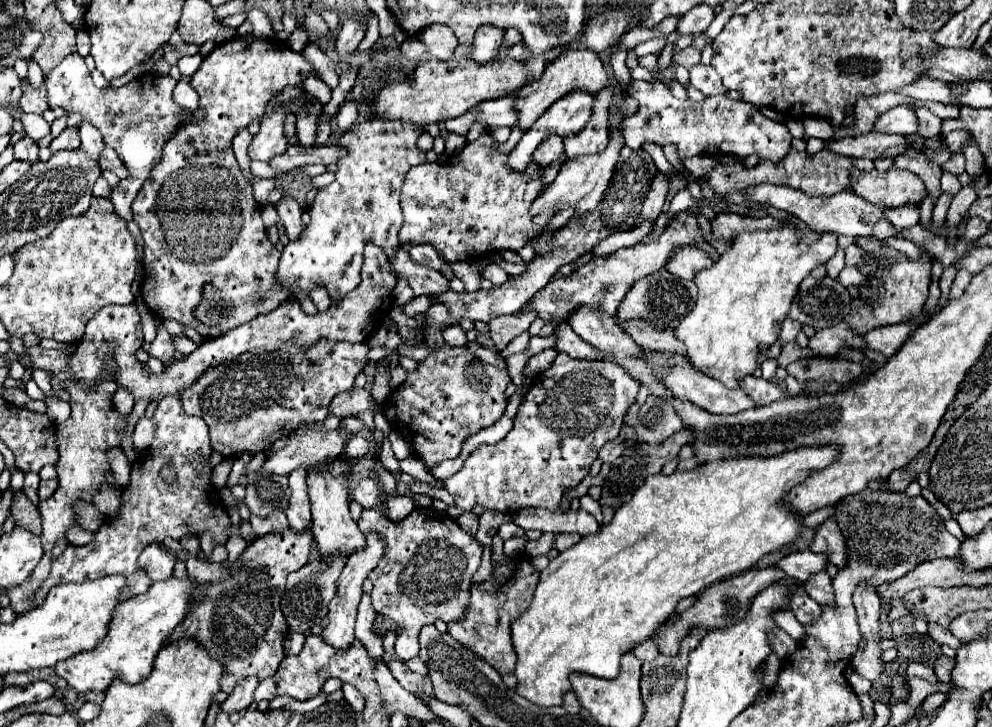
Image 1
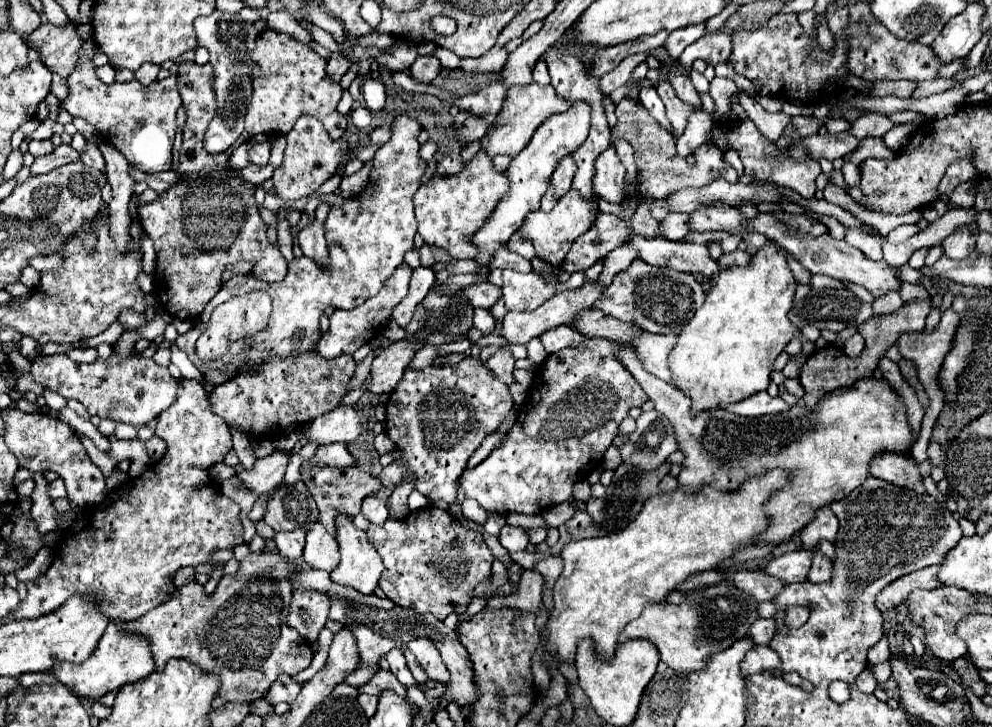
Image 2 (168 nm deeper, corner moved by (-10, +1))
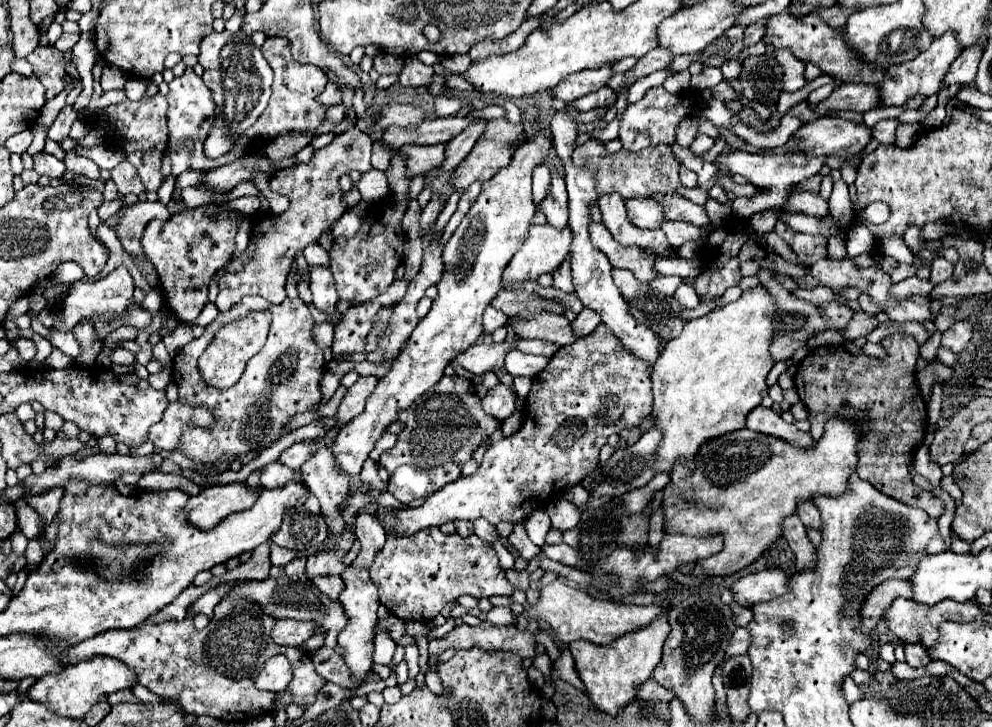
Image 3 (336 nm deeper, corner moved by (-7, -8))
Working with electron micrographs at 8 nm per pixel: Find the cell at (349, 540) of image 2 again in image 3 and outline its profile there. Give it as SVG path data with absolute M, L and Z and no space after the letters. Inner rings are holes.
M347 566L345 572L341 574L343 582L345 582L345 590L341 592L339 600L343 604L343 610L347 612L347 626L341 630L341 634L337 636L337 644L343 648L343 660L351 670L353 676L353 686L357 688L361 680L365 680L367 672L373 666L373 630L377 624L377 608L379 608L379 598L377 598L377 586L371 582L369 578L369 570L363 568L355 568L355 566Z

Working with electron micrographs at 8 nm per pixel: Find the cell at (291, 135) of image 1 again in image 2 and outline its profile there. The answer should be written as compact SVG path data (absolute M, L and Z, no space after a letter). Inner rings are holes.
M302 115L298 117L298 121L294 123L294 129L290 129L290 133L286 133L288 145L284 151L284 163L274 171L274 189L278 193L278 197L282 197L284 201L292 201L292 199L300 199L306 197L310 193L314 193L328 177L334 175L342 153L348 151L348 143L344 139L340 141L332 141L324 129L324 125L310 115ZM310 161L316 161L316 175L310 167Z

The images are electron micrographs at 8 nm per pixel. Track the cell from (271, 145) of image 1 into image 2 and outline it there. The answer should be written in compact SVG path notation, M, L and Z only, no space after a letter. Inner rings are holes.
M256 143L252 149L250 149L250 163L254 165L266 165L268 159L270 159L270 145L268 143Z

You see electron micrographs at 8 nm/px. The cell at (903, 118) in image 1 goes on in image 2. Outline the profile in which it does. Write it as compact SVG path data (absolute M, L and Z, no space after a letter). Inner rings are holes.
M864 113L860 115L852 127L850 127L850 133L860 137L860 139L866 139L866 137L882 137L884 133L888 133L896 123L890 121L886 115L880 115L880 113Z

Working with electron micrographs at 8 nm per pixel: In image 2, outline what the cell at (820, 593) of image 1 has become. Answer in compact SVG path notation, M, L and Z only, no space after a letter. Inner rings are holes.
M814 549L814 559L812 559L812 567L808 573L808 581L810 583L824 583L832 579L832 561L822 555L818 549Z

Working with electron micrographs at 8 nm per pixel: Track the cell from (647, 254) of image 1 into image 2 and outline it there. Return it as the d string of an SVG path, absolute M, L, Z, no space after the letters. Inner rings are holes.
M586 281L582 287L558 291L554 297L550 297L546 303L542 303L534 311L508 311L504 321L502 321L502 325L504 325L502 327L502 337L508 343L524 343L526 345L532 337L538 337L538 335L542 335L544 331L548 331L556 325L572 325L580 311L592 309L594 301L602 299L604 291L606 291L606 287L600 285L600 281Z

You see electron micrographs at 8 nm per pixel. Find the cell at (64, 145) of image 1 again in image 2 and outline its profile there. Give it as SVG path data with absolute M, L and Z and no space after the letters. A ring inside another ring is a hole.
M86 143L84 151L80 151L80 161L88 167L94 167L98 171L104 171L104 159L102 159L102 153L100 149L94 145L94 143Z

